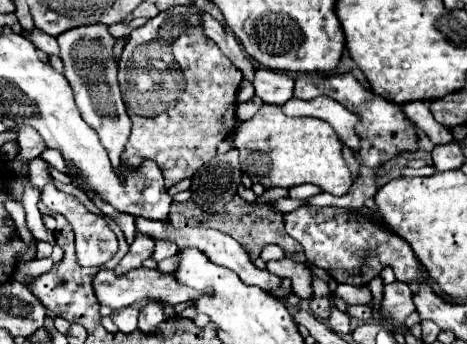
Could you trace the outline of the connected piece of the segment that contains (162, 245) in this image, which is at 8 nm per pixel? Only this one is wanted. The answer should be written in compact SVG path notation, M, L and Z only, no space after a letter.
M156 241L156 249L152 253L152 259L156 263L160 263L162 259L168 259L168 257L172 257L176 253L178 253L178 247L174 243L170 243L170 241Z

